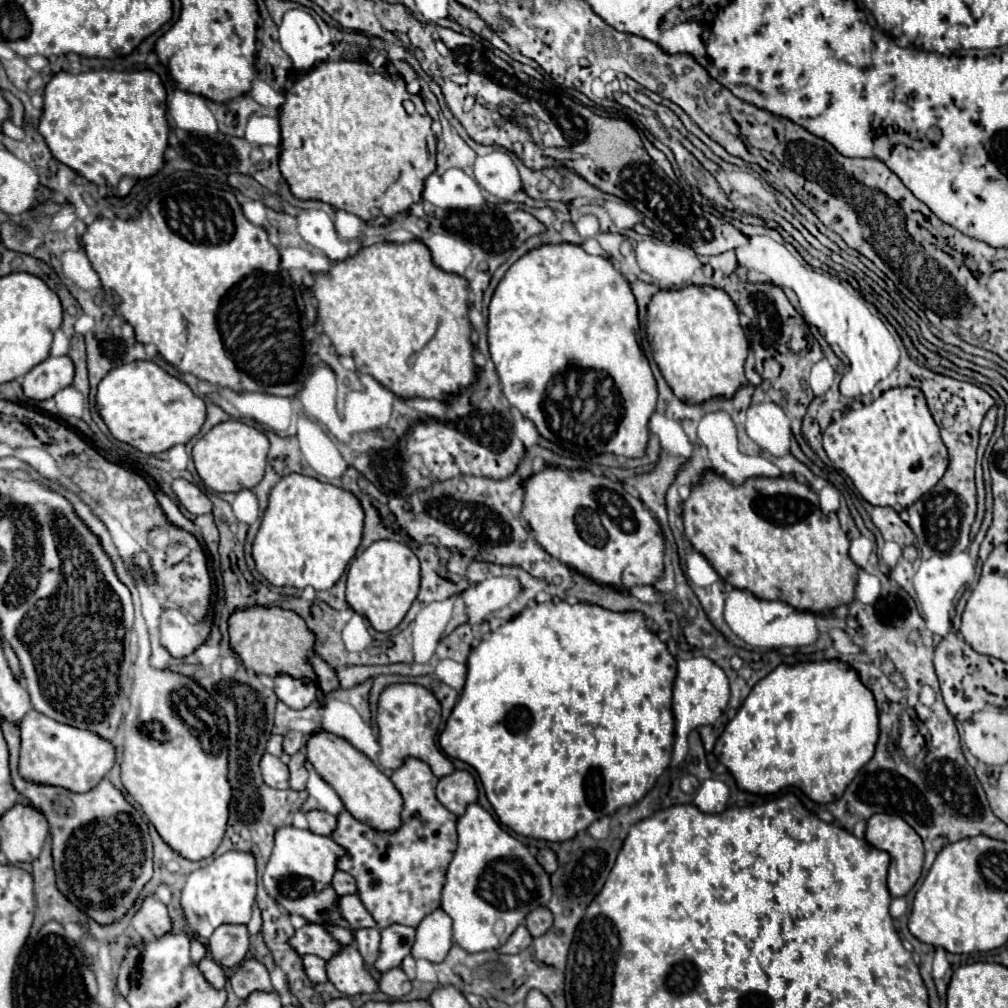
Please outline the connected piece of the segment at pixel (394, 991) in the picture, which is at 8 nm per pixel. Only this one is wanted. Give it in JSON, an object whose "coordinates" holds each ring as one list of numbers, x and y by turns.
{"coordinates":[[390,969,386,973,382,973,380,981,378,981,378,989,390,997,402,997,412,989,410,979,404,975,402,969]]}

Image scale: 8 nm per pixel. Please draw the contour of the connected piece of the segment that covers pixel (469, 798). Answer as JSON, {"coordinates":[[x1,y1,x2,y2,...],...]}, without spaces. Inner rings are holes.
{"coordinates":[[454,771,452,775,446,775,438,781,436,797,448,811,462,815,466,811,466,805,478,799,476,781,468,771]]}

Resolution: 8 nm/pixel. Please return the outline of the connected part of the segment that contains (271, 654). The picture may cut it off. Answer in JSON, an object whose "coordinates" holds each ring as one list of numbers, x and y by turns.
{"coordinates":[[262,605,234,611,228,617,228,635,230,635,230,649,240,657,242,665,248,671,270,677,278,673,288,673,292,677,316,679,306,659,306,653,312,651,314,635,308,631,304,619,294,611]]}

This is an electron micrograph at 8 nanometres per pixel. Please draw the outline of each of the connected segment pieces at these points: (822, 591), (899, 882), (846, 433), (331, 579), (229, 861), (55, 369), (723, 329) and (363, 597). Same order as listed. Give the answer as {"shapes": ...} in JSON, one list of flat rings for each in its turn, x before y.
{"shapes":[[[708,471,702,477,700,485,692,487,690,497,684,501,684,535,690,539,690,543,694,545,696,551,700,551,710,563,712,567,718,571,718,575,730,583,736,589,742,591,752,591,758,599,784,599,784,603,788,603,790,607,796,607,798,611,812,611,812,613,822,613,824,609,834,611,836,607,848,607,854,601,854,593,856,593,856,583,858,583,858,571,860,567,850,559,848,549,850,549,850,539,848,535,842,531,840,521,836,517,836,513,828,513,824,515,818,507,818,495,804,483,798,483,792,477,776,477,776,479,762,479,762,477,754,477,748,479,746,483,742,483,740,487,734,487,732,483,728,483,722,475]],[[876,813,868,819,866,827,866,841,890,855,890,869,888,869,888,891,892,897,904,897,914,883,918,881,922,873,922,863,924,863,924,847,922,839,918,833,898,815,886,815,886,813]],[[896,387,862,409,850,409,824,431,824,449,834,467,852,479,860,495,880,507,910,507,948,469,948,451,918,387]],[[290,473,282,477,270,491,260,529,252,543,252,559,260,575,276,587,314,587,316,591,330,589,362,539,364,511,360,501,340,487,322,483,314,477]],[[228,851,216,857,208,867,196,869,188,875,182,889,182,911,188,927,200,939,208,939,216,927,228,925,246,925,250,921,252,905,256,899,256,865,250,853]],[[48,357,38,363,22,379,22,389,28,399,50,399,74,379,74,365,70,357]],[[684,287,678,291,658,291,650,305,646,317,646,331,652,348,654,361,662,371,666,383,674,391,674,395,690,405,706,403,720,395,732,395,740,383,748,383,744,375,744,363,748,357,748,341,744,329,740,325,740,315,734,301,722,289,714,287]],[[376,541,364,553,354,557,346,577,346,601,364,615,376,631,392,631,400,625,414,603,420,587,420,563,408,545,398,541]]]}

